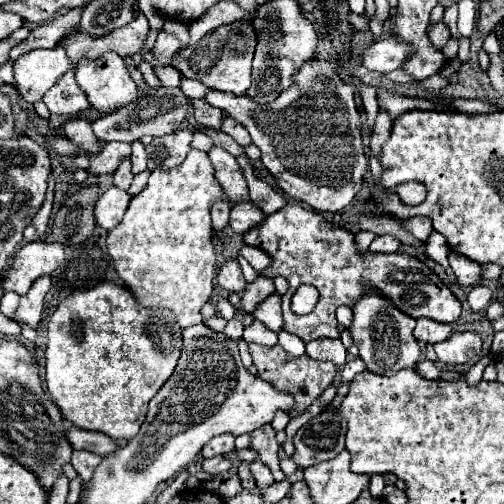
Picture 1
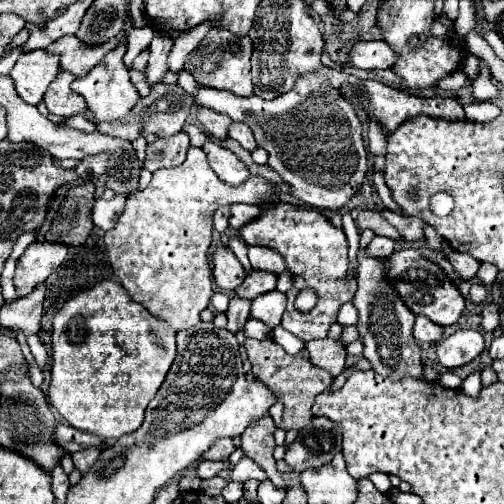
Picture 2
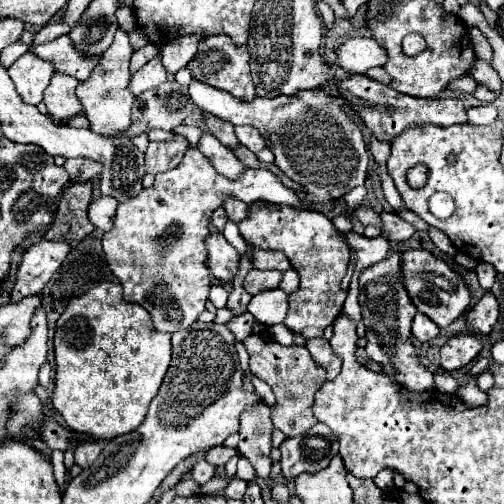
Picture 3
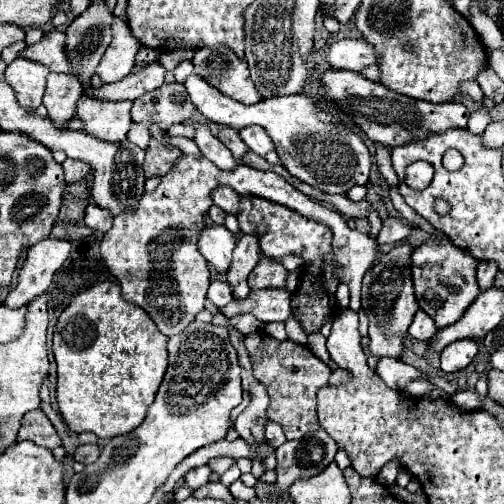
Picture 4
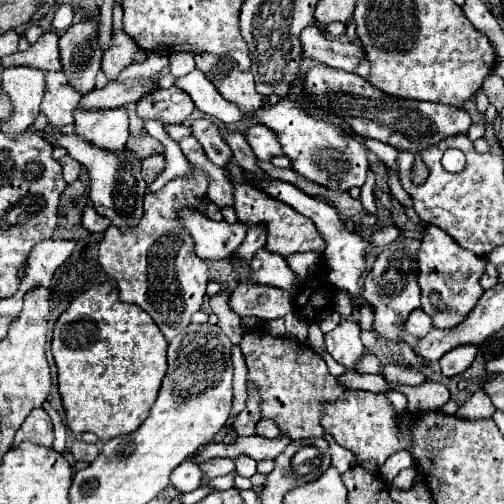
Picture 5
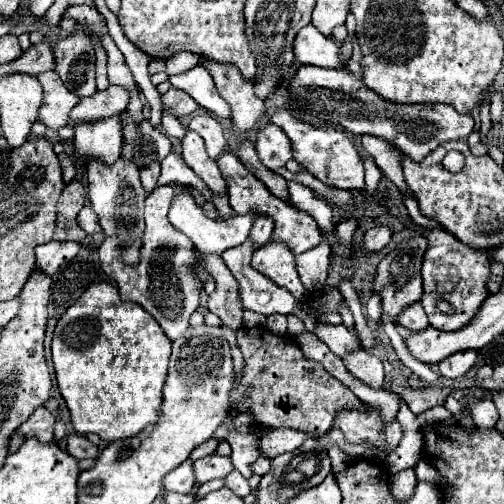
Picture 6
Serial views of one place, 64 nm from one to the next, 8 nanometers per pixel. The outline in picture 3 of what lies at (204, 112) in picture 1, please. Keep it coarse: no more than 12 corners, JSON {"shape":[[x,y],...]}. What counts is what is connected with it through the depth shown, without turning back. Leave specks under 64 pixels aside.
{"shape":[[208,116],[204,122],[230,150],[240,146],[232,124]]}

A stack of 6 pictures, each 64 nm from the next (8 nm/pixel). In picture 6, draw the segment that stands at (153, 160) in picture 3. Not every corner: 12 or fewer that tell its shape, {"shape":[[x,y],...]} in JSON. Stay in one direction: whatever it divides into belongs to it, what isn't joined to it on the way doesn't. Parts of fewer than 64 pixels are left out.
{"shape":[[160,164],[142,168],[142,186],[150,194],[158,186]]}

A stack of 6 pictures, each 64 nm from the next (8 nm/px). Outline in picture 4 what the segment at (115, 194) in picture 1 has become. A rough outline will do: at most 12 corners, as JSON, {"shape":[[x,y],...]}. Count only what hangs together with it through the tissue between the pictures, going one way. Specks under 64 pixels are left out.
{"shape":[[90,204],[86,208],[86,226],[108,232],[112,214]]}

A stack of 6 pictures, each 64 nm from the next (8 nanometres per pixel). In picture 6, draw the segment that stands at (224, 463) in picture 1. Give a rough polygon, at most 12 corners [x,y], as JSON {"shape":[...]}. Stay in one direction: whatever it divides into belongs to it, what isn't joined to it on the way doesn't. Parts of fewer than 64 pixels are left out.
{"shape":[[192,462],[180,464],[162,480],[170,492],[190,494],[194,488]]}

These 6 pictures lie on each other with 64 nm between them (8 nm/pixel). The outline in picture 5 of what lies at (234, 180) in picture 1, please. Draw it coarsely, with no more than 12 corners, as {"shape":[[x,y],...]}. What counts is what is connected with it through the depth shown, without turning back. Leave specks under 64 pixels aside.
{"shape":[[210,118],[192,122],[192,134],[220,168],[232,160],[220,128]]}

